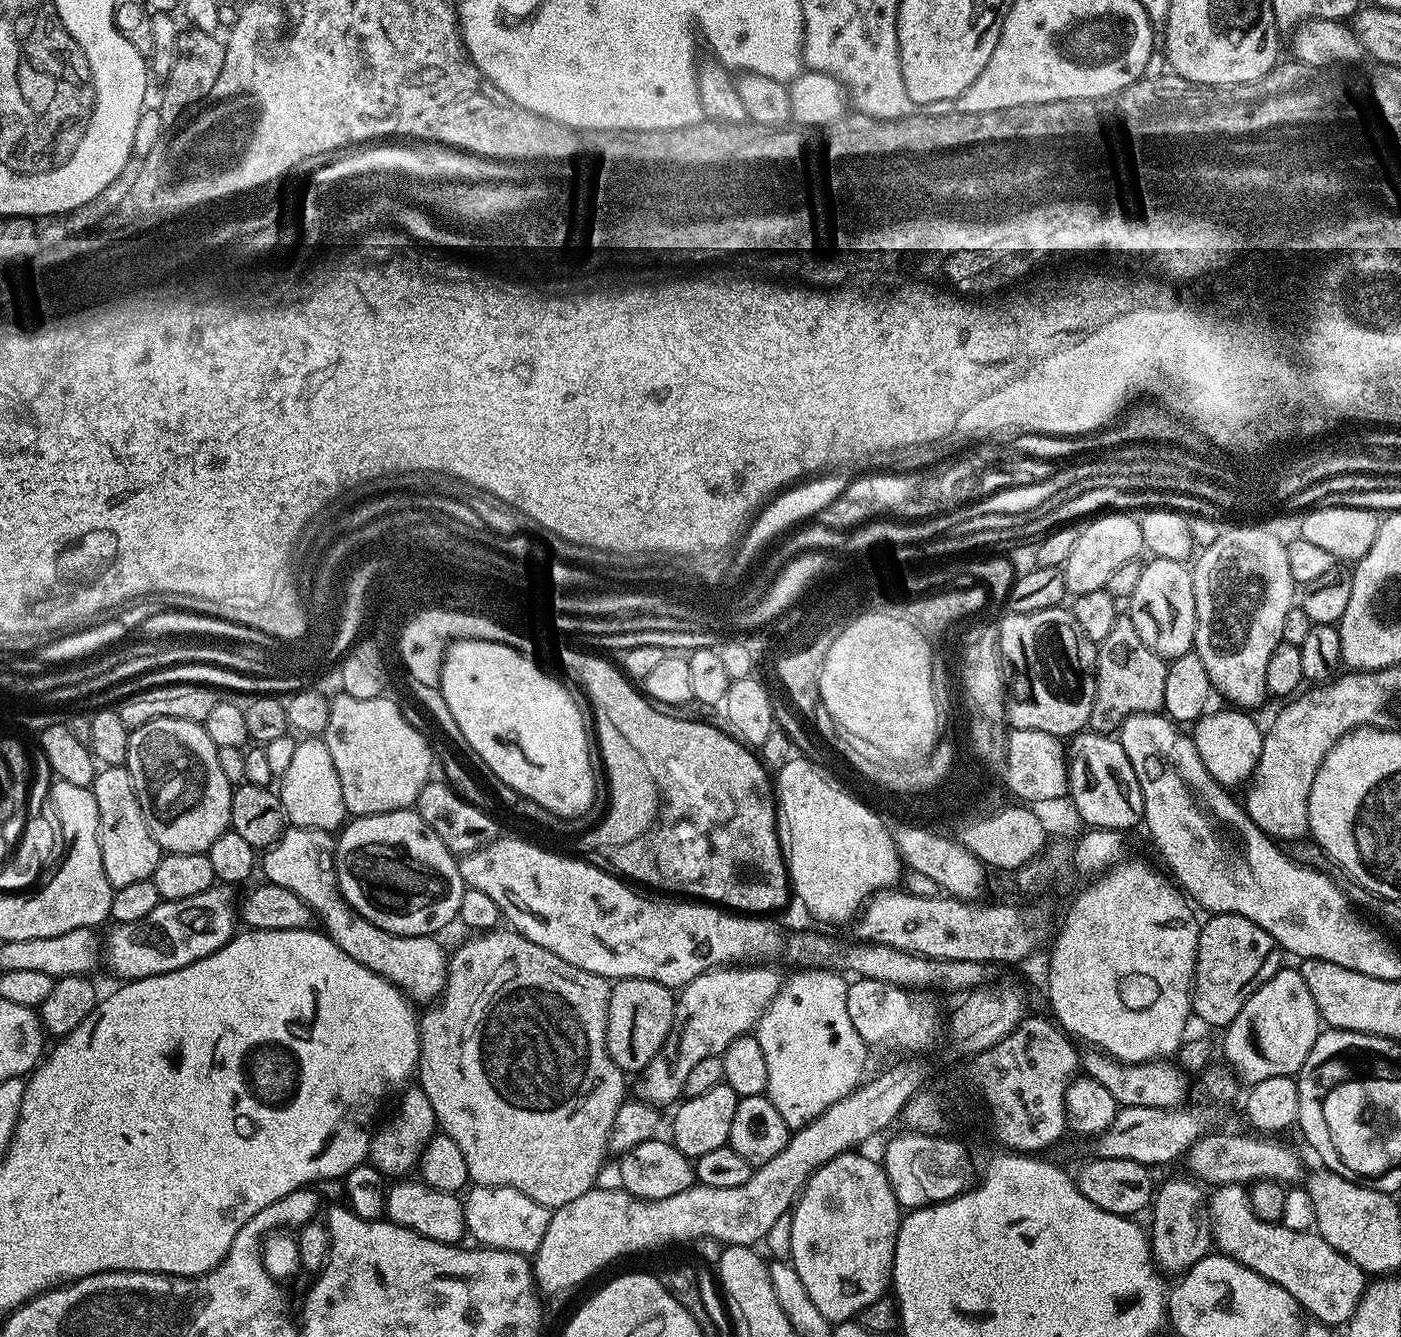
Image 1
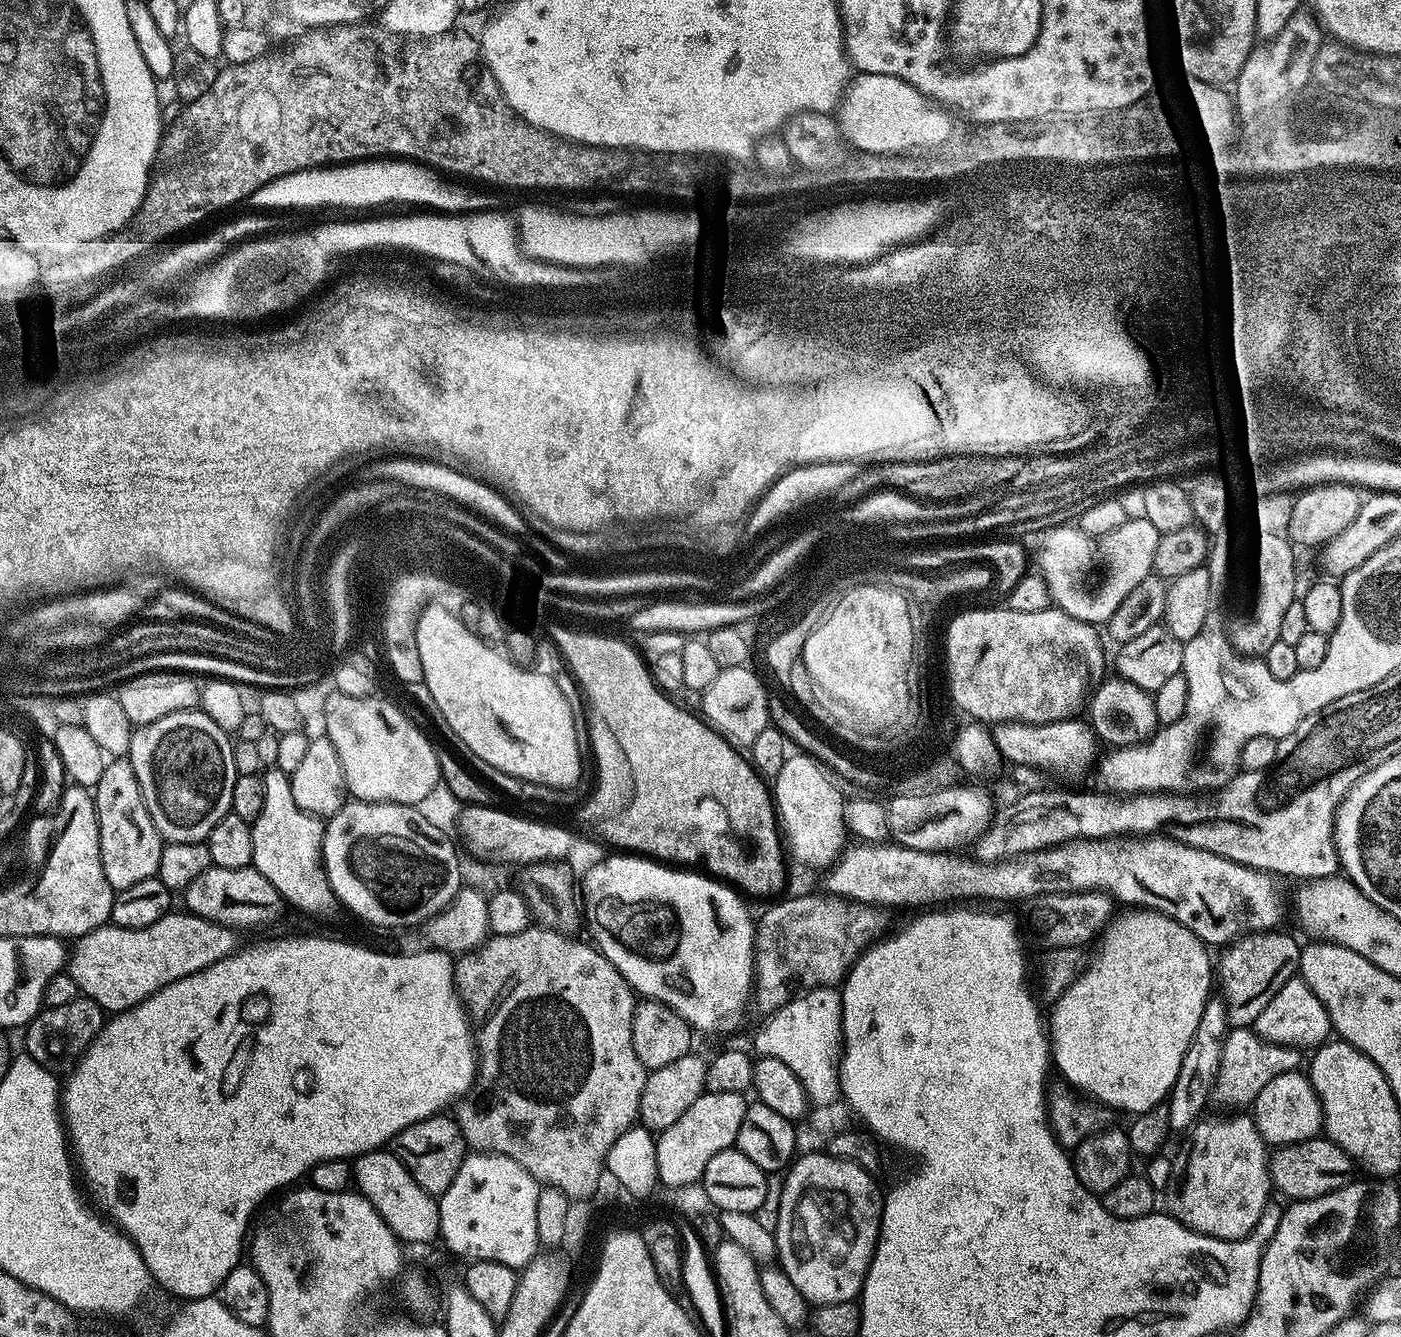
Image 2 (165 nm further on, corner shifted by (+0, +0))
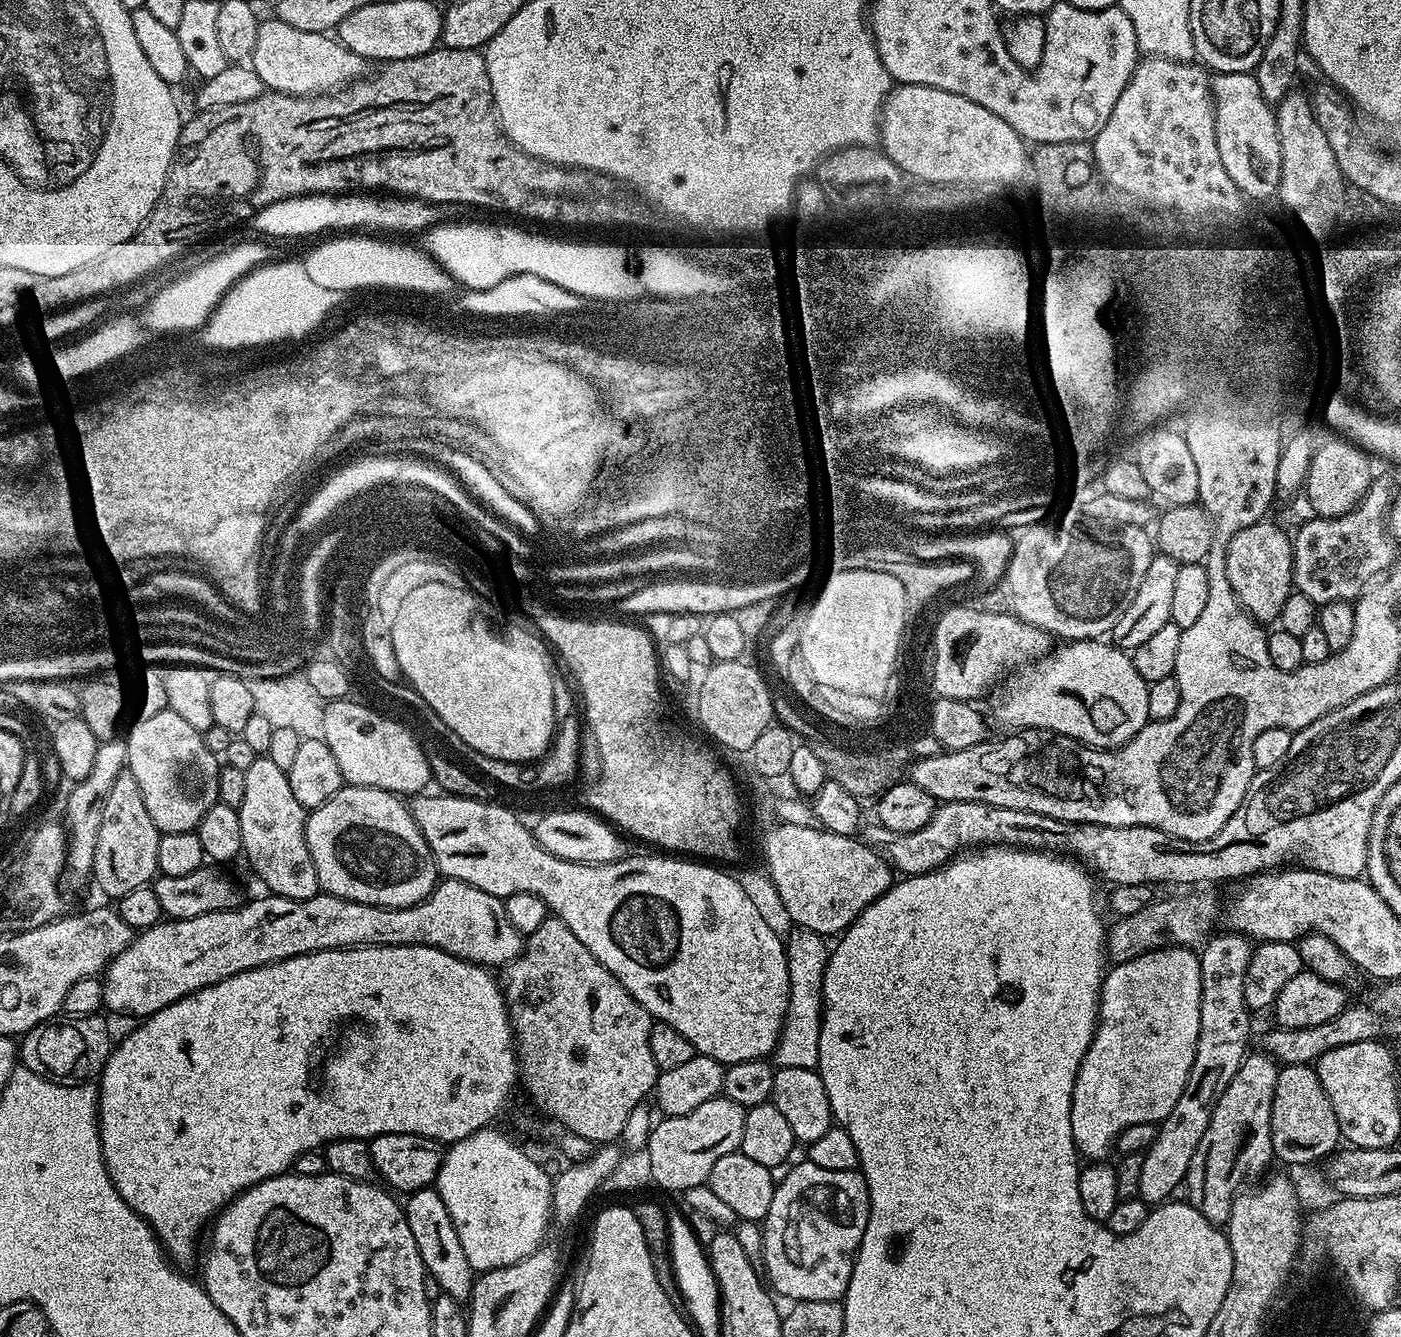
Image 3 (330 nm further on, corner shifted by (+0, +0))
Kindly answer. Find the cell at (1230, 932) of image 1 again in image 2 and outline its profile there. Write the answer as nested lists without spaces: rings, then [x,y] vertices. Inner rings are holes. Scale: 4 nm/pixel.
[[[1281,930],[1249,932],[1231,941],[1218,956],[1218,992],[1232,1028],[1255,1025],[1258,1014],[1266,1010],[1266,1002],[1274,998],[1286,981],[1297,975],[1301,945]]]

